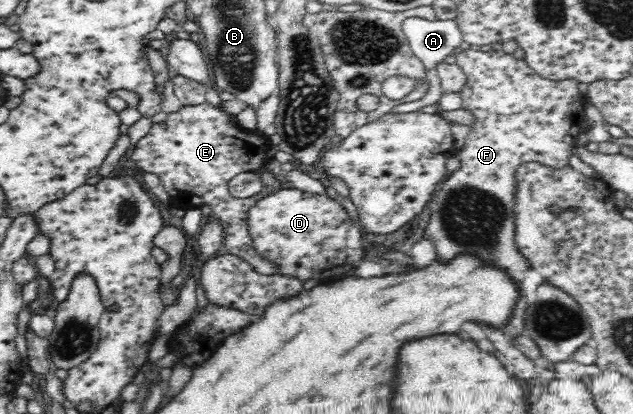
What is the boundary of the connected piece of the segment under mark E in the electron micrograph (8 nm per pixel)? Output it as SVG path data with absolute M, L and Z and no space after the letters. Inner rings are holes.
M206 102L183 106L177 113L168 114L163 123L150 124L148 134L139 139L129 154L145 172L152 171L158 175L174 204L190 208L204 204L213 207L213 215L218 216L224 226L226 240L223 253L246 260L258 273L276 274L277 265L263 260L253 248L246 220L248 208L259 197L282 189L283 181L281 177L264 171L265 164L270 160L266 156L270 138L258 135L256 131L238 128L233 119L222 107L218 110ZM245 171L260 172L265 189L252 197L238 199L229 192L229 182Z

